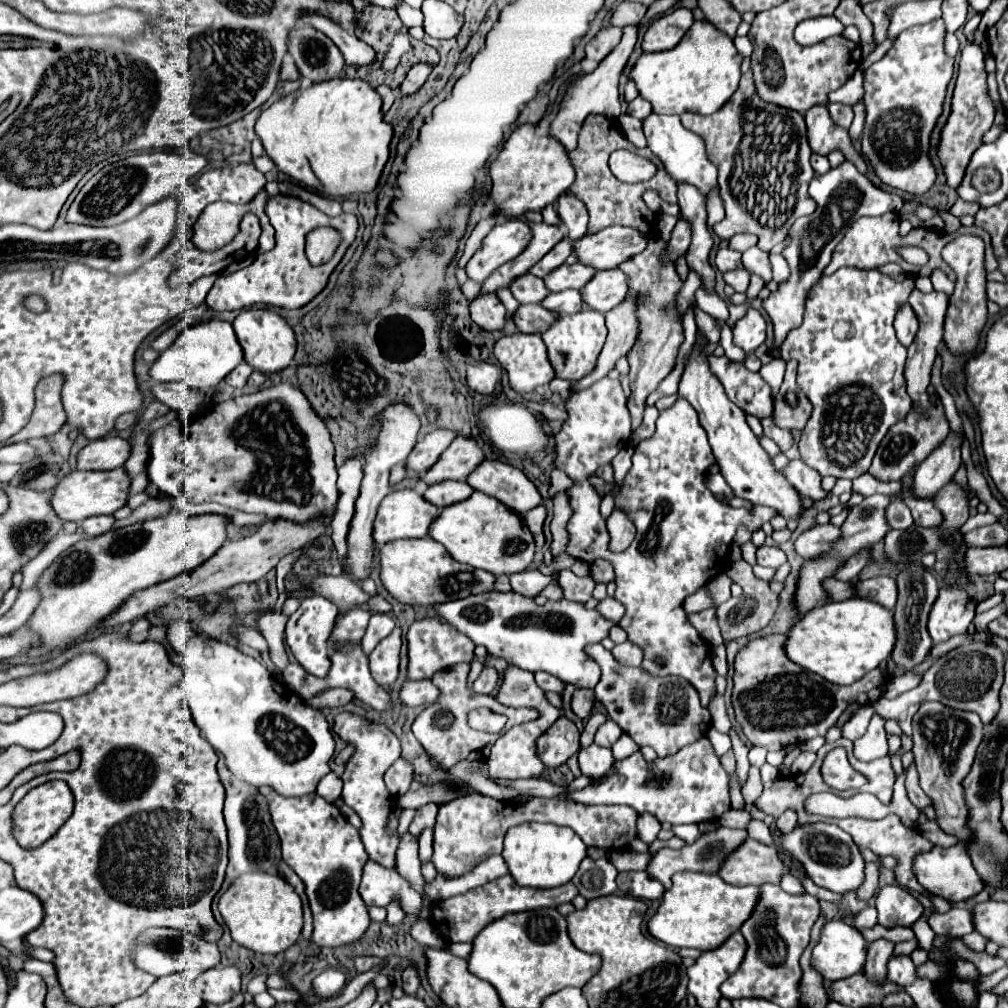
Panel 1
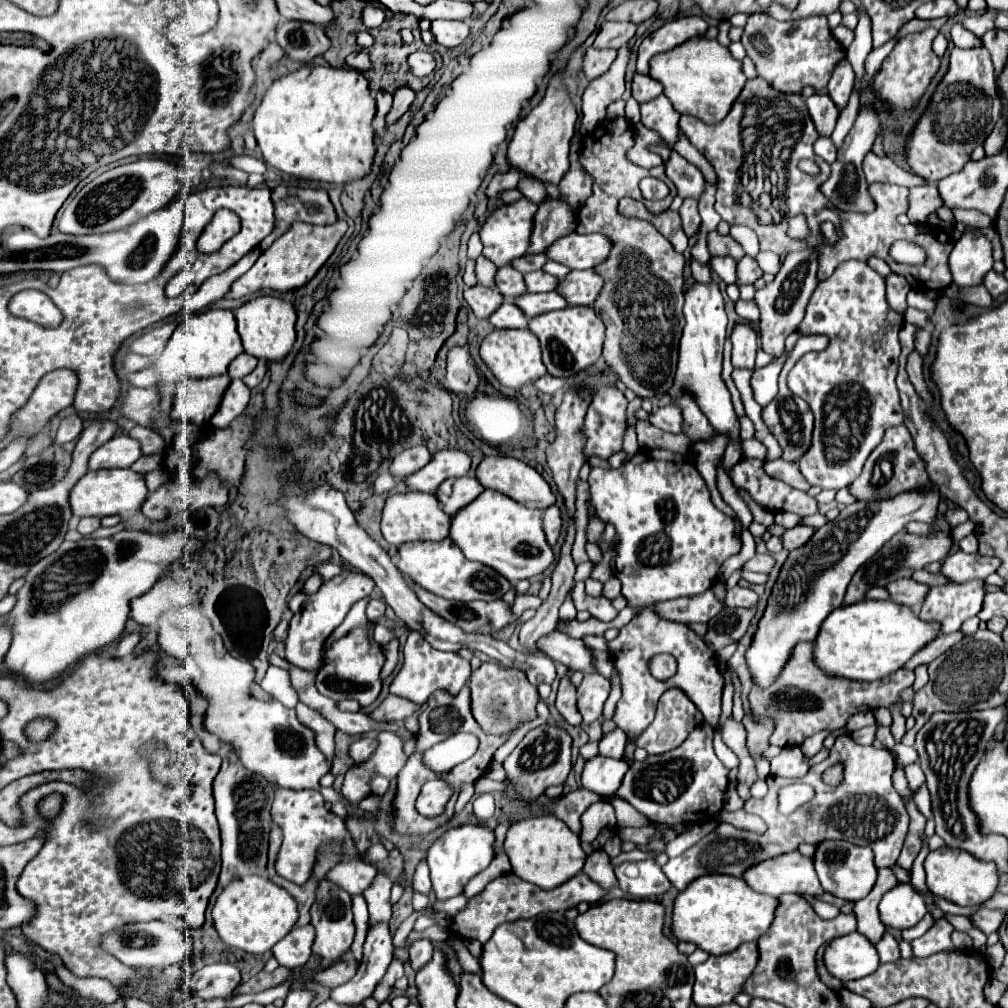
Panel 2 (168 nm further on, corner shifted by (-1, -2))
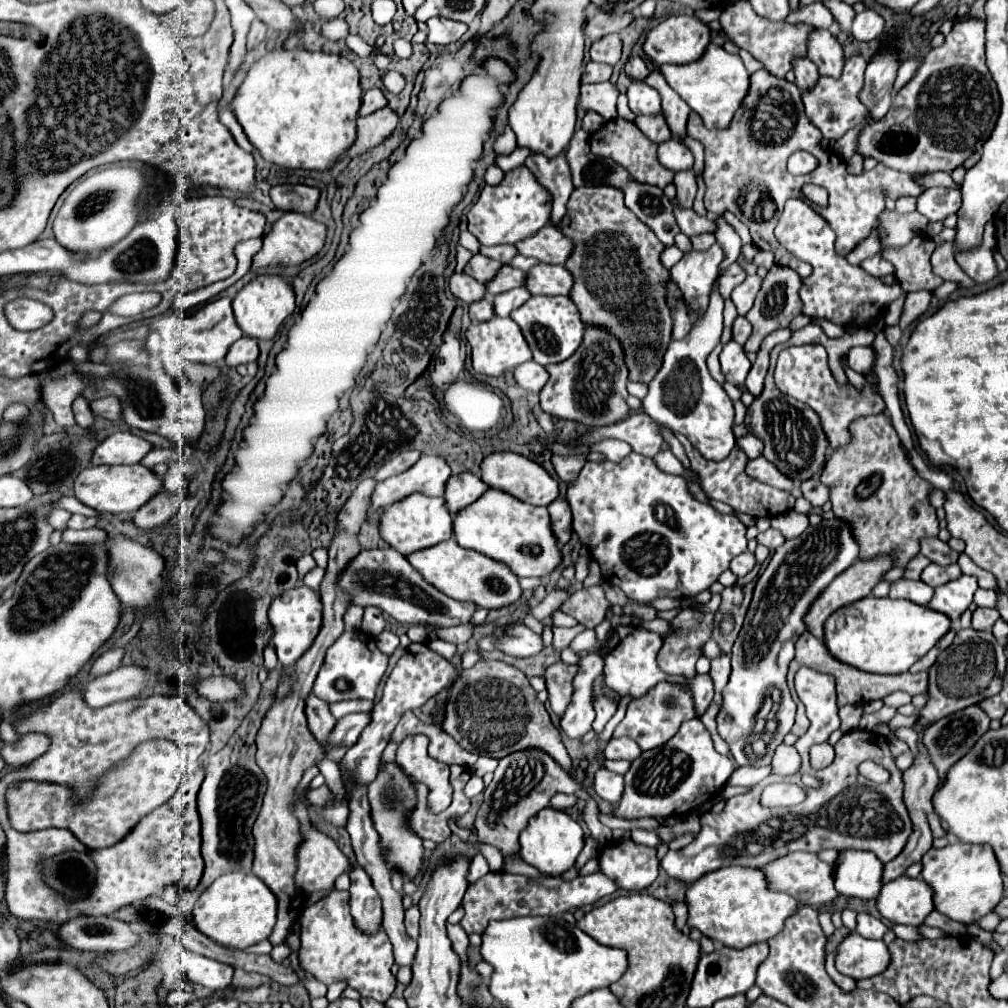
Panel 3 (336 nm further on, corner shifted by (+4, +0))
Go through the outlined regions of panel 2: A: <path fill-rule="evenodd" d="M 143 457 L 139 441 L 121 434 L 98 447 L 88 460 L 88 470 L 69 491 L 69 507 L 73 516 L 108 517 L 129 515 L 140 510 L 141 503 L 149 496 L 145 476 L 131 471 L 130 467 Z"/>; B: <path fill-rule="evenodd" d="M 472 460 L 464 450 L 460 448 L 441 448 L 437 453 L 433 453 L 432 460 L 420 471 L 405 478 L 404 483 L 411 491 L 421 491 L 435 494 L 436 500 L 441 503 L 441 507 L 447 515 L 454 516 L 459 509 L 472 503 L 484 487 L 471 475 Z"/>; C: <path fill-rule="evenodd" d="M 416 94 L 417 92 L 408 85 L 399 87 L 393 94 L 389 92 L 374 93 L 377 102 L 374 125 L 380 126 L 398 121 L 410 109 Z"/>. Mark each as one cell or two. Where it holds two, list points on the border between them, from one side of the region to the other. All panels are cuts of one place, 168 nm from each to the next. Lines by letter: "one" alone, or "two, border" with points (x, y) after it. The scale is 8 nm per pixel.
A: two, border (129, 468), (115, 467), (89, 470)
B: two, border (470, 475), (446, 478), (436, 488), (435, 493)
C: two, border (393, 94), (392, 104), (384, 118), (385, 123)

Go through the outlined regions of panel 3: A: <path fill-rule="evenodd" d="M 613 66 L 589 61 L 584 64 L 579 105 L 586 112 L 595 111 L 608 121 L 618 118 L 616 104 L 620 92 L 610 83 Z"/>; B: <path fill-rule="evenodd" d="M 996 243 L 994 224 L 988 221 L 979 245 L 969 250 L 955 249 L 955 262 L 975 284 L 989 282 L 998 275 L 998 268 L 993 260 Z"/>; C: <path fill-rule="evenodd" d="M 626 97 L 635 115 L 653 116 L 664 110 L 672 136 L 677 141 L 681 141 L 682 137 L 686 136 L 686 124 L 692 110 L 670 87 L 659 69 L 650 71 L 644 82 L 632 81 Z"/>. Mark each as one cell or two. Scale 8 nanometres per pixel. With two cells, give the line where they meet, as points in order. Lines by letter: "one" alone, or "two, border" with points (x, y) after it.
A: two, border (609, 81), (604, 80), (582, 84)
B: one
C: two, border (643, 82), (652, 86), (659, 94), (662, 109)

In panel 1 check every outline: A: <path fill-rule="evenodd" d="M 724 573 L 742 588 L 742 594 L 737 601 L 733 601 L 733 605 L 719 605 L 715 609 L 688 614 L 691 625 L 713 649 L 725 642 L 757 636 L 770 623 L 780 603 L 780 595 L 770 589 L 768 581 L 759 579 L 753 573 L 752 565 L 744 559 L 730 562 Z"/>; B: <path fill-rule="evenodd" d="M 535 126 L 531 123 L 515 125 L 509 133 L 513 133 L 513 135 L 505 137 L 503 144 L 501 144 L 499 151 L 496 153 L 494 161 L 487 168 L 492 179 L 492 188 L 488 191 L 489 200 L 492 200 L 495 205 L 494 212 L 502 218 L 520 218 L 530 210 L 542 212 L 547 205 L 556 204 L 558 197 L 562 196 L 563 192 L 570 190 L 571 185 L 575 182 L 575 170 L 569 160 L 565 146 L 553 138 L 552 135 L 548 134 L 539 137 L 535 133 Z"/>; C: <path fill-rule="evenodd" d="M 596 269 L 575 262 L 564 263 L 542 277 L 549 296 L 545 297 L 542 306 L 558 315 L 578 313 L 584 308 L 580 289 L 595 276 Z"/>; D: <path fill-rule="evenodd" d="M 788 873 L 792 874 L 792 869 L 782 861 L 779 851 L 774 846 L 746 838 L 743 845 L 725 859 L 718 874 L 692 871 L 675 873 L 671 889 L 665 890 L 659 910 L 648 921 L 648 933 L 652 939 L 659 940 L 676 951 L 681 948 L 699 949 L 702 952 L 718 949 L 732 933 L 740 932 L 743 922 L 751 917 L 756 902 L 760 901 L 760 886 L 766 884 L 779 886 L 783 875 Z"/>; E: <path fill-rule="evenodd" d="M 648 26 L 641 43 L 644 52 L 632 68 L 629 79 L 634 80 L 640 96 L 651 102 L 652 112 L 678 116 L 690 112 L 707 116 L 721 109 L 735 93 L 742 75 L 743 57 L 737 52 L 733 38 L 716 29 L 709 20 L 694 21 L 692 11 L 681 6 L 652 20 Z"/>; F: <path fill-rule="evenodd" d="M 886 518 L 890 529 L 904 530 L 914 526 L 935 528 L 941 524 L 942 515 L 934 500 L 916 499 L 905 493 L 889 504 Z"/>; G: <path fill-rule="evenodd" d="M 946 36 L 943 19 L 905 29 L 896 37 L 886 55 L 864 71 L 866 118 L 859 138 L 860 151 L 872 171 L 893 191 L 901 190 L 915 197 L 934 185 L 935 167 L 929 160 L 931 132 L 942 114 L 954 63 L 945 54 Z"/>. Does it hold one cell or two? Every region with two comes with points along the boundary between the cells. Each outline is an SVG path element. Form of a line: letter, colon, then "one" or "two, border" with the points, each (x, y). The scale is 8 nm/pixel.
A: two, border (715, 609), (717, 626), (724, 642)
B: one
C: two, border (579, 290), (577, 288), (566, 288), (550, 292)
D: two, border (717, 876), (732, 884), (753, 884), (759, 886)
E: two, border (694, 21), (671, 48), (644, 52)
F: two, border (900, 499), (910, 511), (914, 525)
G: one

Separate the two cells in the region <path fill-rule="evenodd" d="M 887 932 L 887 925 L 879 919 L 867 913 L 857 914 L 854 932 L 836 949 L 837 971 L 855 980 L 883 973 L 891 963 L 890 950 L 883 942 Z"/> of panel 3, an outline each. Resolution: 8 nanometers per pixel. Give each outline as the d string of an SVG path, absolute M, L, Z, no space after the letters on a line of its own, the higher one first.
M859 913L856 917L854 932L867 939L883 940L883 935L888 932L887 925L867 913Z
M856 932L845 937L836 949L837 971L855 980L875 977L890 963L890 950L883 940L867 939Z

